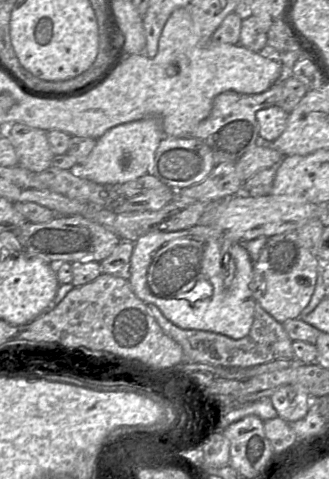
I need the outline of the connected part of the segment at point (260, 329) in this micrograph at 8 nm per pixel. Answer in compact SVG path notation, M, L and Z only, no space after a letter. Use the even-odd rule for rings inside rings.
M256 303L254 321L245 337L232 339L211 331L182 329L170 322L153 304L146 304L162 330L183 349L186 362L207 363L223 367L253 367L276 359L295 359L292 340L282 323L275 320L260 304Z

